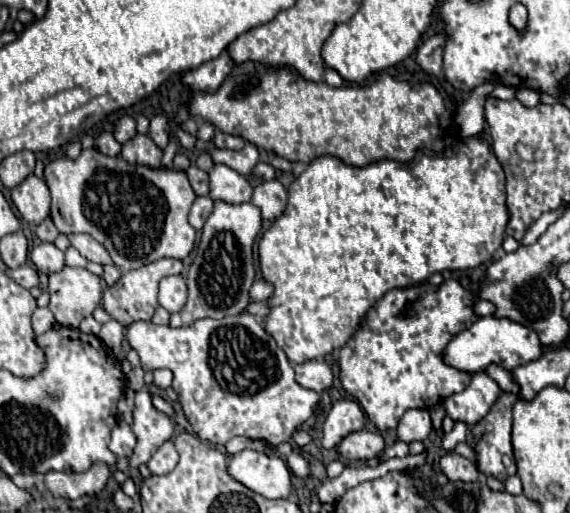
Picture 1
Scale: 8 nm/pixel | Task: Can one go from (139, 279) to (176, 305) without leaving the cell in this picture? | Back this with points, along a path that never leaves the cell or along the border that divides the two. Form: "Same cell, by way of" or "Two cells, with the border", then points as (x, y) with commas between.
Two cells, with the border (158, 306), (159, 283), (165, 277), (183, 274)

